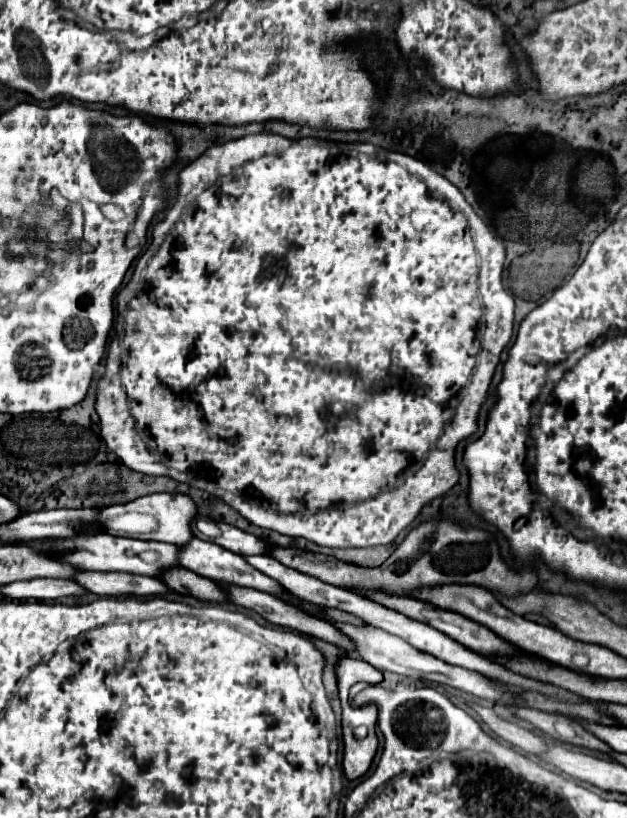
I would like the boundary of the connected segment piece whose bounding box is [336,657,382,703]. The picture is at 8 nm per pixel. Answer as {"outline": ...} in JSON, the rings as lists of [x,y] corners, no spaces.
{"outline":[[[342,657],[338,669],[338,689],[340,689],[340,699],[348,703],[348,693],[350,687],[358,681],[366,681],[370,685],[378,685],[382,681],[382,673],[374,669],[372,665],[366,665],[362,659],[352,659],[352,657]]]}

